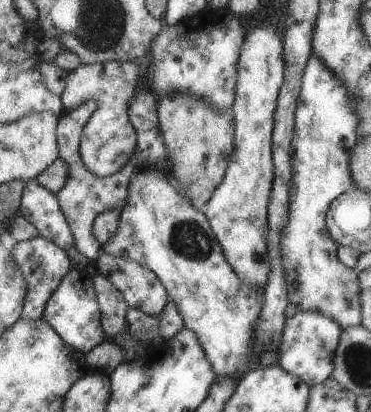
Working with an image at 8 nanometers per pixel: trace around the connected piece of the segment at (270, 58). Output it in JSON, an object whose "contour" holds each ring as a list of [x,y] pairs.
{"contour":[[[271,26],[246,33],[238,57],[236,98],[231,107],[234,146],[222,182],[205,204],[204,214],[226,260],[243,284],[264,293],[270,274],[268,205],[275,177],[272,158],[274,113],[284,82],[283,36]]]}

